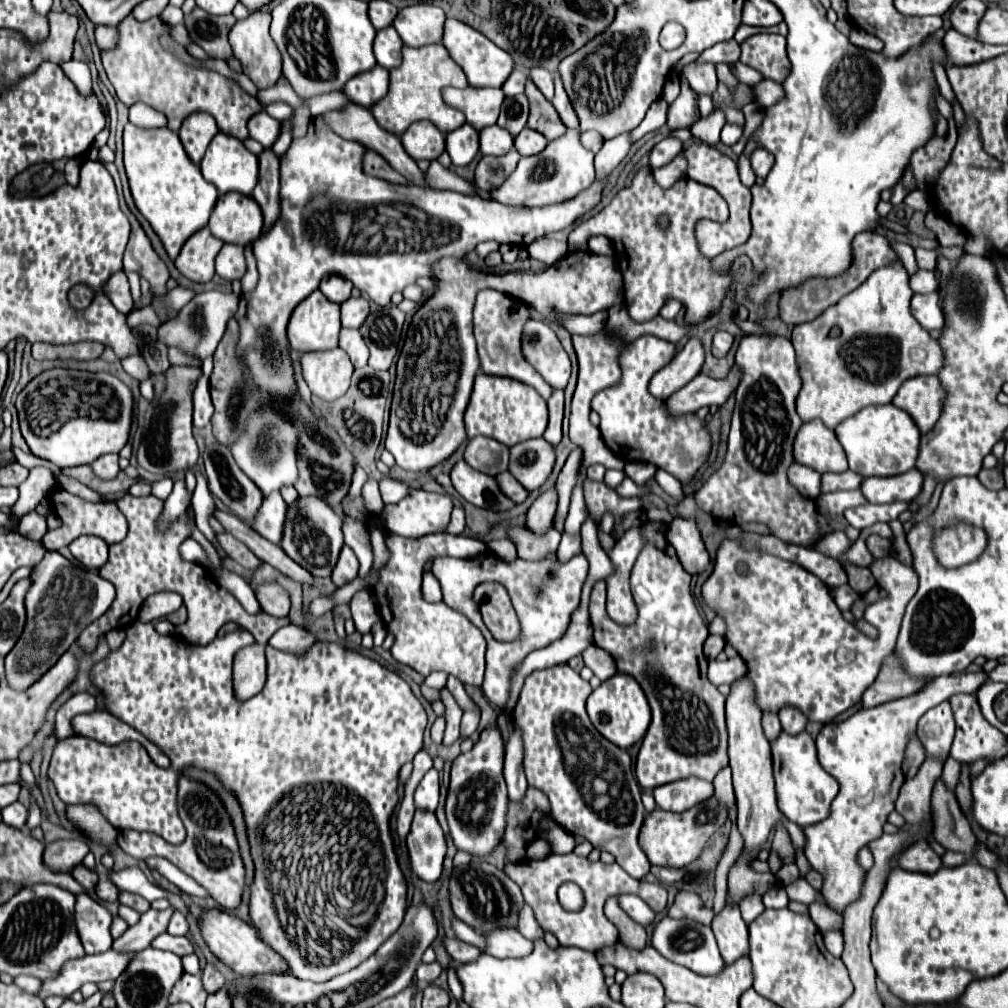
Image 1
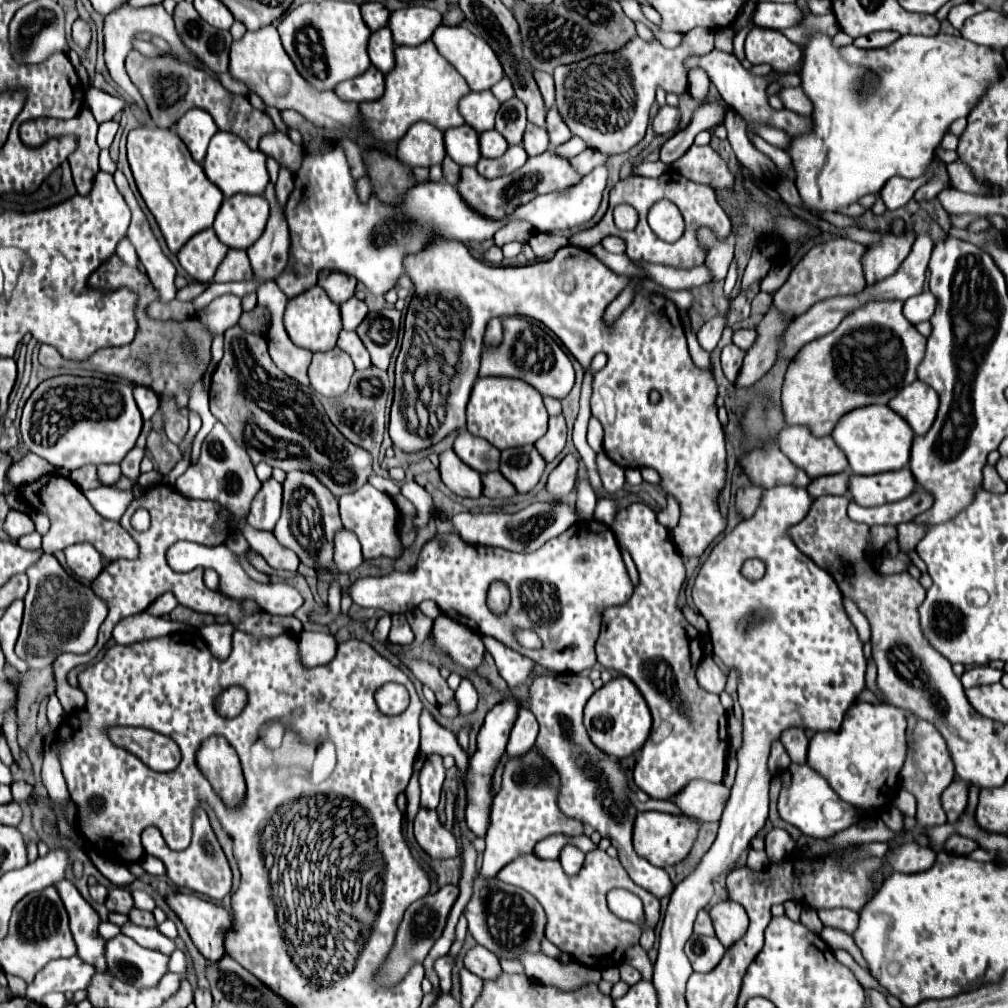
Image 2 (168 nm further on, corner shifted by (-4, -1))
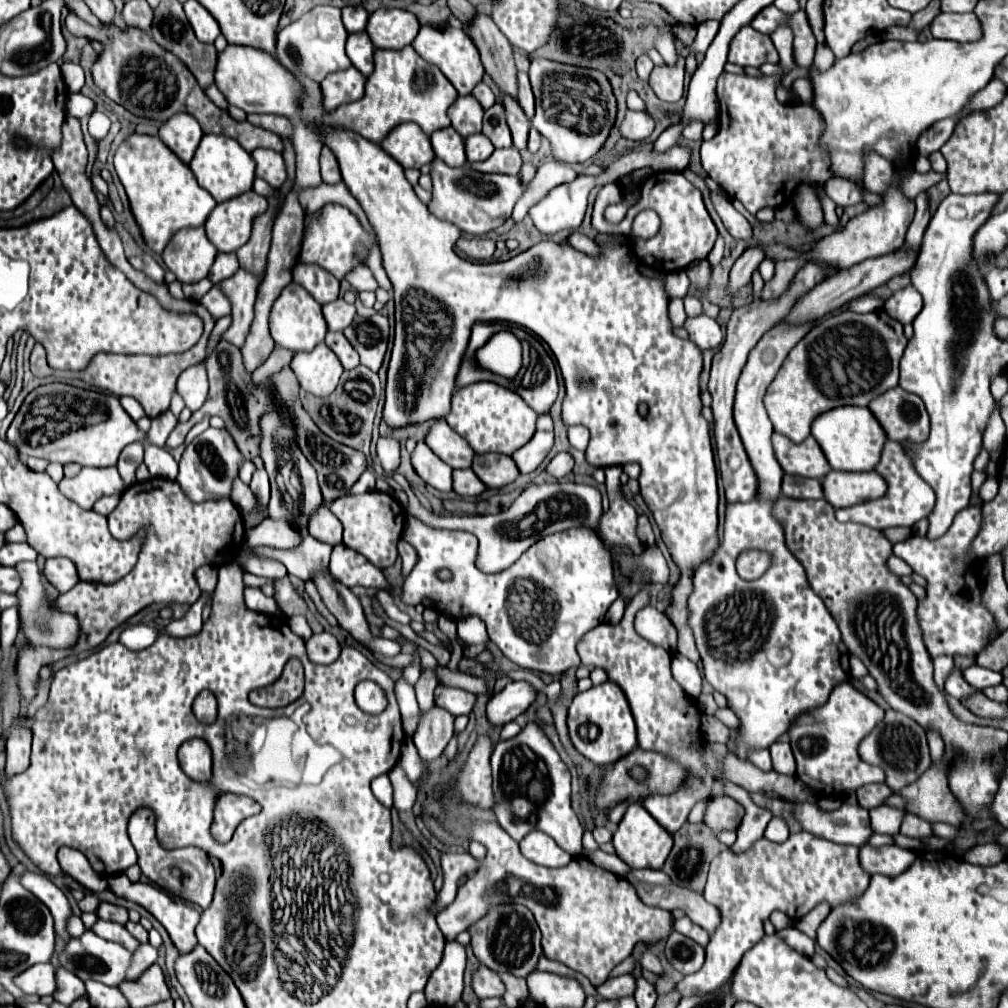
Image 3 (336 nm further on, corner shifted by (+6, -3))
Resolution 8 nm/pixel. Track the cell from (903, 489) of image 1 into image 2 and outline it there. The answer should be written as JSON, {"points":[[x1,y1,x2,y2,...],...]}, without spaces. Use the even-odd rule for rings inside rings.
{"points":[[908,467,876,475,850,475,848,491,858,505,884,505,908,497,916,487]]}

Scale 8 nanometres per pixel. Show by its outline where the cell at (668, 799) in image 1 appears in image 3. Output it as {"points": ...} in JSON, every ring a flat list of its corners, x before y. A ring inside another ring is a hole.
{"points":[[710,797,704,811,704,823,714,831,736,829,744,817,744,807,732,797]]}

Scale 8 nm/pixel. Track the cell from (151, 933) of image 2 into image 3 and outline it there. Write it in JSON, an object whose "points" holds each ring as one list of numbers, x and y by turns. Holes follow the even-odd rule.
{"points":[[98,919,98,923,92,927,92,931,98,933,100,937,104,937,106,941,116,941,116,943,124,945,124,947,130,949,130,951,136,951,136,949,140,947,140,941,138,941,136,937,132,937,132,935,124,929,124,925]]}

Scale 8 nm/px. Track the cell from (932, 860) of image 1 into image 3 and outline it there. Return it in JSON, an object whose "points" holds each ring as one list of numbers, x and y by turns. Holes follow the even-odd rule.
{"points":[[864,845,860,849,862,865,870,875,882,873,882,875,900,875,904,873,916,859,914,851,906,851,898,845,884,845,884,847,874,847]]}

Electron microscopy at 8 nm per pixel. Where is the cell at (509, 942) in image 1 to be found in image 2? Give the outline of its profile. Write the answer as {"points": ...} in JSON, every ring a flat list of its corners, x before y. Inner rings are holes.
{"points":[[522,953,518,961,524,965,530,979,548,983,550,987,562,991,576,991,588,983,600,981,598,969,588,969,576,961,564,965,552,957,546,957,544,953]]}

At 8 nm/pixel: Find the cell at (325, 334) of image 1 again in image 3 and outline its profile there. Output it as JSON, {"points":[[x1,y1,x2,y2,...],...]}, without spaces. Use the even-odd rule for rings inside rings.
{"points":[[296,283,286,285,282,289,280,297,274,301,274,307,270,313,270,335,276,341,276,345,290,349,294,353,312,351,318,343,324,341,326,331,328,331,328,327,326,327,320,303,316,303,314,297,300,285,296,285]]}

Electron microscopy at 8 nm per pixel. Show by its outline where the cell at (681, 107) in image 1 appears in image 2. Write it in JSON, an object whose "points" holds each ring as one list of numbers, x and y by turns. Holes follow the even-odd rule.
{"points":[[660,107,658,113,654,115,652,119,652,129,656,135,664,135,664,133,670,133,678,127,678,121,680,121,680,111,676,107]]}

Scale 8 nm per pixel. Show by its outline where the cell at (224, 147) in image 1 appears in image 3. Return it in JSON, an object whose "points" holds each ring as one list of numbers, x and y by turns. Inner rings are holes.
{"points":[[204,135,196,149,196,155,190,163,190,169,192,169,194,177,198,179,198,185,204,187,218,203,250,191,254,177,256,177,254,175,256,163,250,157,250,153,244,151,234,139,230,139,226,135]]}

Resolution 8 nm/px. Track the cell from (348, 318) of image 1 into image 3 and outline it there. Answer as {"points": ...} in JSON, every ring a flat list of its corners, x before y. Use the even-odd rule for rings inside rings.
{"points":[[340,297,334,303,326,303,322,307,322,313,324,313,324,319,326,319,330,331,344,331,352,323,352,319,354,319,356,307,350,305,350,303,346,303]]}

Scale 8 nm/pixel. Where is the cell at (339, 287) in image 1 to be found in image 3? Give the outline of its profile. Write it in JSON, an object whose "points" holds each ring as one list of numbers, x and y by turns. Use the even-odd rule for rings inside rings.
{"points":[[298,263,292,269,292,275,294,283,302,285,320,305,336,301,336,297,340,295,340,281,322,267]]}

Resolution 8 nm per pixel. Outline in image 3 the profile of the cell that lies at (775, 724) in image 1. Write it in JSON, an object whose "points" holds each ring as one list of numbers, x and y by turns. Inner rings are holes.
{"points":[[762,749,762,751,754,751,754,753,750,753,750,763,758,765,758,769,762,769,762,771,770,771,770,769,772,769,772,759,770,759,768,749]]}

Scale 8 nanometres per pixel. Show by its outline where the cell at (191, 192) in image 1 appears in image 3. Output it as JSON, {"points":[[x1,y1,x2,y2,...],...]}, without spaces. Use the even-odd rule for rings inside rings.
{"points":[[130,135,114,153,116,173,130,199,132,213,142,229,150,249,162,253,170,239,186,227,202,227,210,211,216,207,214,197,196,181,188,165,184,165,162,141,154,135]]}

